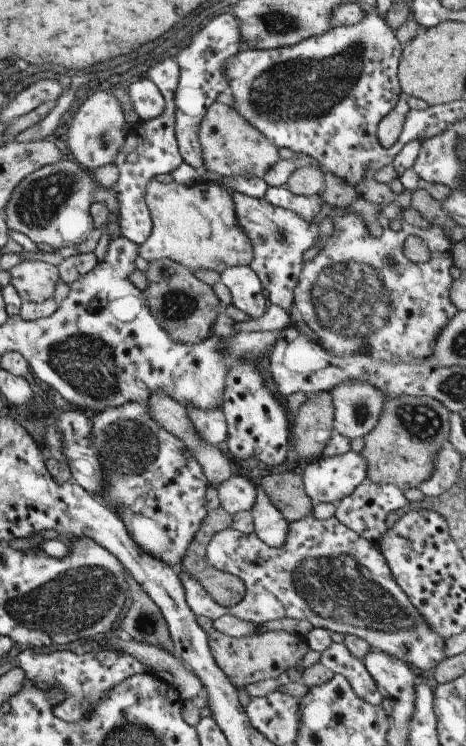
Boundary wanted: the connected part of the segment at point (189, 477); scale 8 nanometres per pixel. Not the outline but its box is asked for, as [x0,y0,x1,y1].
[88,400,210,570]

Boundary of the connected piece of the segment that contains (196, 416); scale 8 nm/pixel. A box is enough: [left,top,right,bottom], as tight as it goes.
[187,406,227,446]

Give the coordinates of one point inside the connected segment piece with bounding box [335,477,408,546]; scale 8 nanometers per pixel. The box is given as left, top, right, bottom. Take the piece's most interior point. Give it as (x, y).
(366, 510)

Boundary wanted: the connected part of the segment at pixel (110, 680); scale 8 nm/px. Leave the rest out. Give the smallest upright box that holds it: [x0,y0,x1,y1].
[14,647,153,724]

